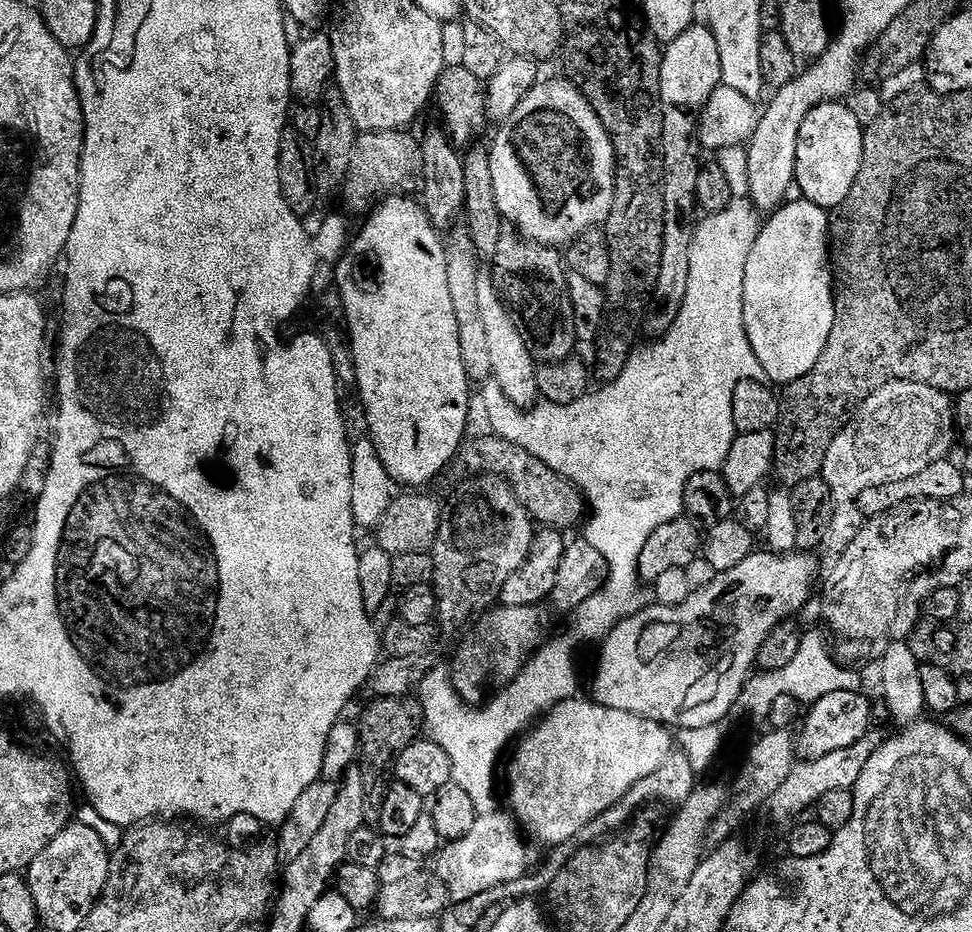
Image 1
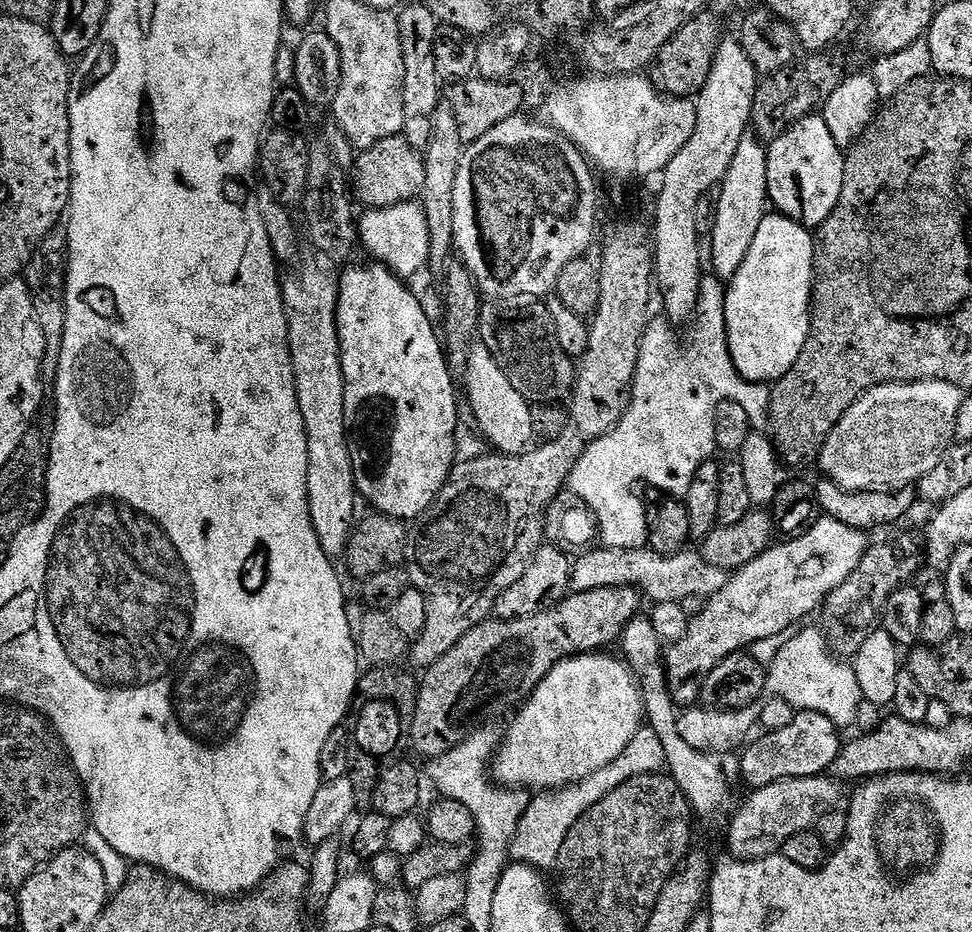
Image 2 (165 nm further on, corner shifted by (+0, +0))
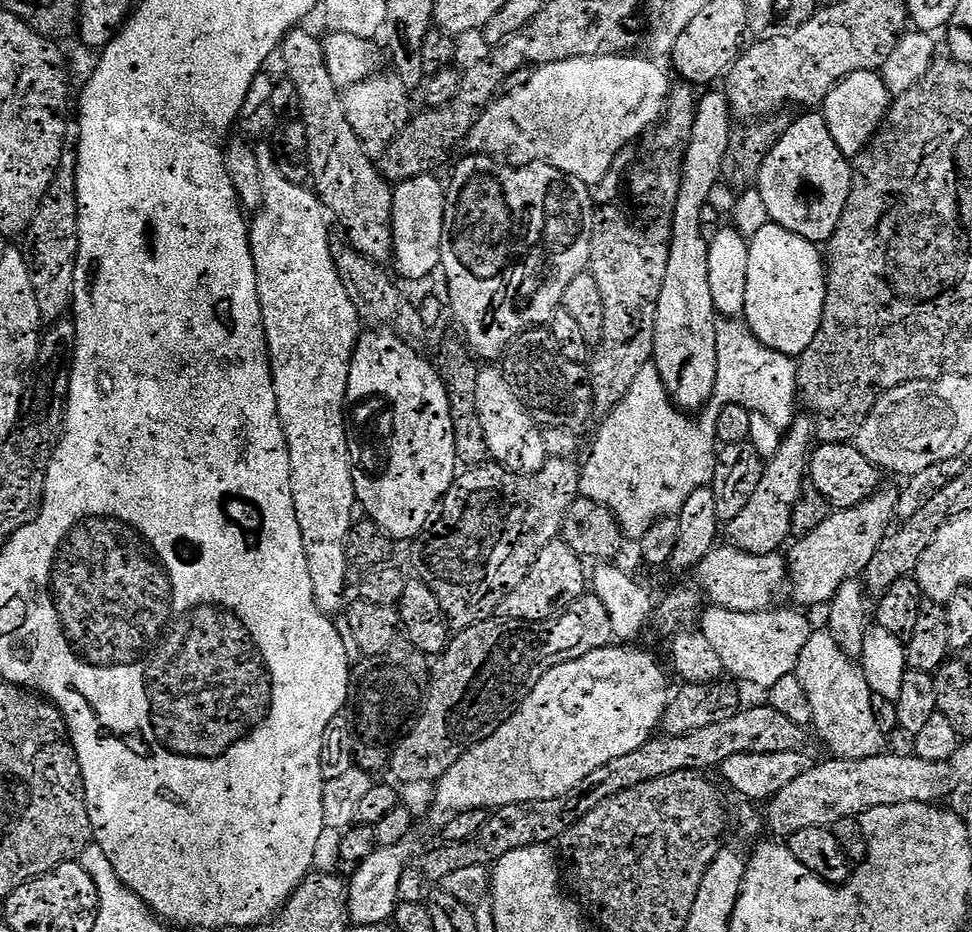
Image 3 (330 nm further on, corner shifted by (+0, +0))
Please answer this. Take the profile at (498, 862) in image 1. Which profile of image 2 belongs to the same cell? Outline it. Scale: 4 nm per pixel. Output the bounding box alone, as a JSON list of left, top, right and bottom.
[510,726,666,870]

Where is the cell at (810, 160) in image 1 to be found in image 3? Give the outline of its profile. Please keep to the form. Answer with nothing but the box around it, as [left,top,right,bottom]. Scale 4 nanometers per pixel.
[758,110,853,246]

